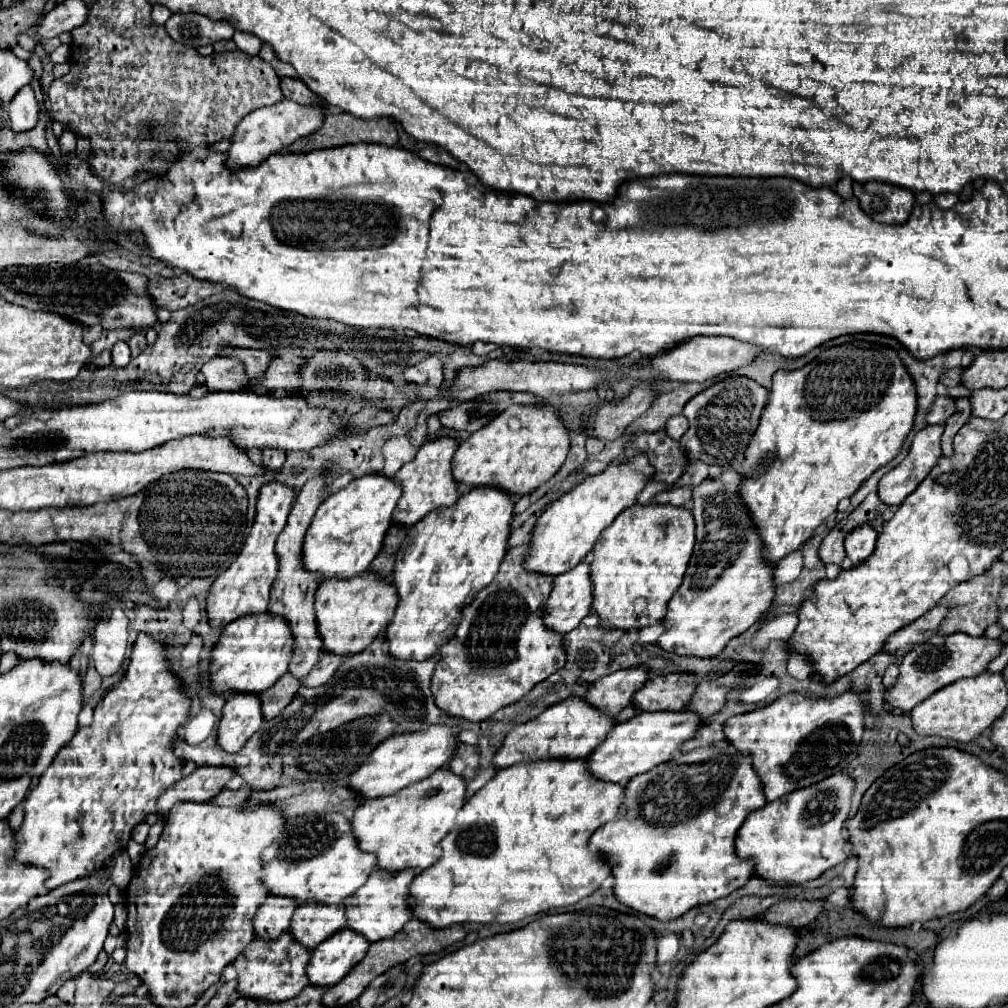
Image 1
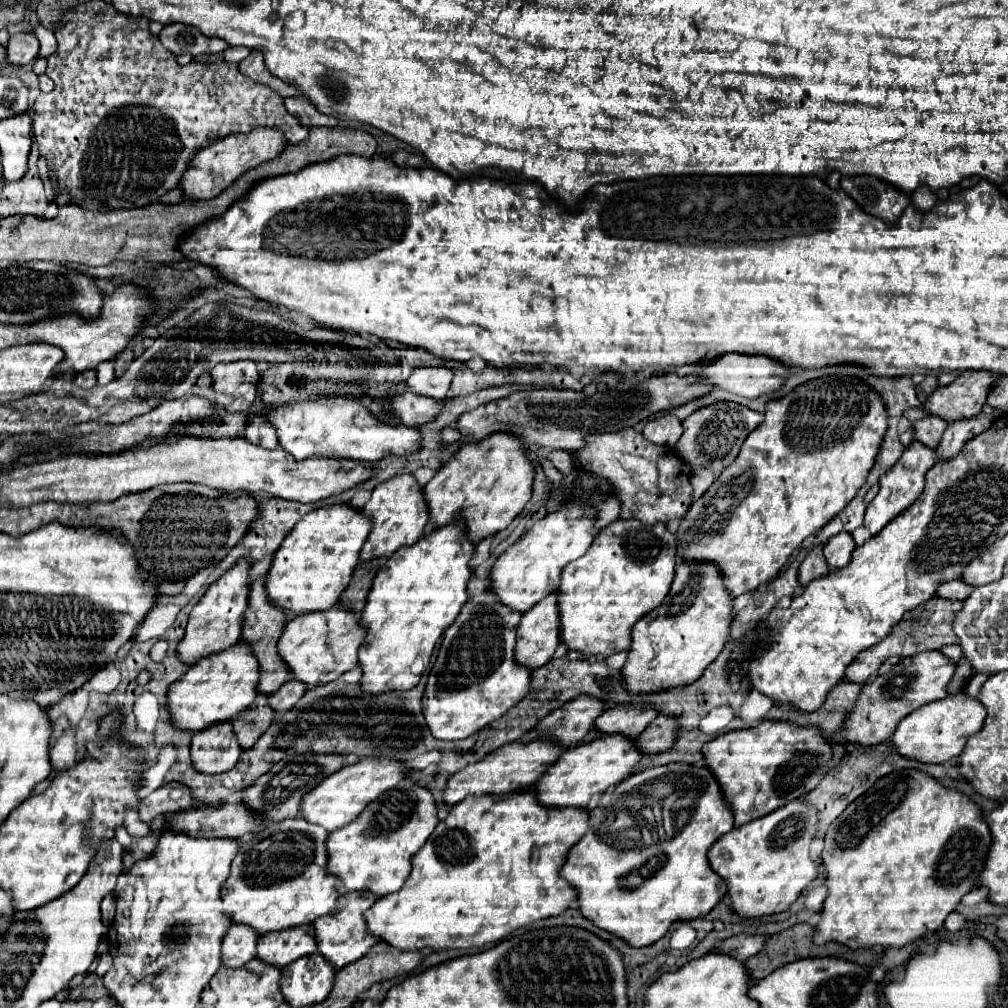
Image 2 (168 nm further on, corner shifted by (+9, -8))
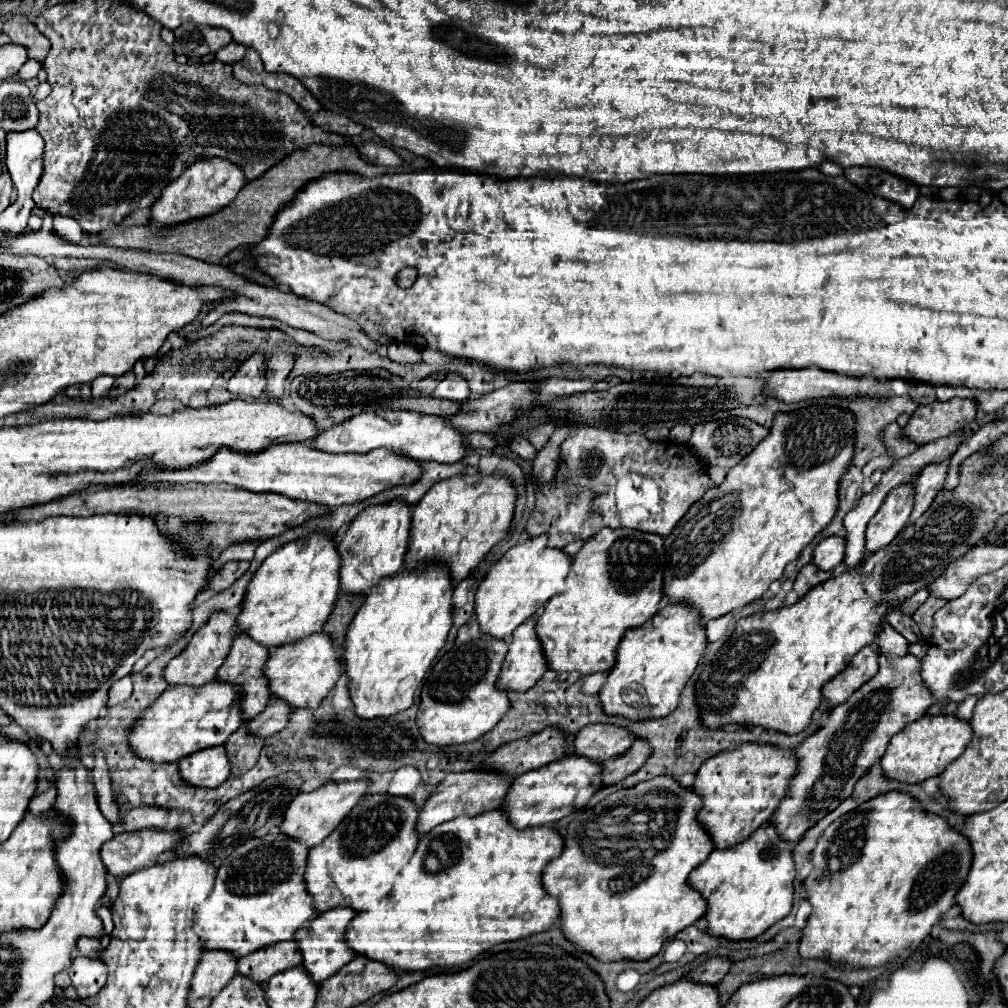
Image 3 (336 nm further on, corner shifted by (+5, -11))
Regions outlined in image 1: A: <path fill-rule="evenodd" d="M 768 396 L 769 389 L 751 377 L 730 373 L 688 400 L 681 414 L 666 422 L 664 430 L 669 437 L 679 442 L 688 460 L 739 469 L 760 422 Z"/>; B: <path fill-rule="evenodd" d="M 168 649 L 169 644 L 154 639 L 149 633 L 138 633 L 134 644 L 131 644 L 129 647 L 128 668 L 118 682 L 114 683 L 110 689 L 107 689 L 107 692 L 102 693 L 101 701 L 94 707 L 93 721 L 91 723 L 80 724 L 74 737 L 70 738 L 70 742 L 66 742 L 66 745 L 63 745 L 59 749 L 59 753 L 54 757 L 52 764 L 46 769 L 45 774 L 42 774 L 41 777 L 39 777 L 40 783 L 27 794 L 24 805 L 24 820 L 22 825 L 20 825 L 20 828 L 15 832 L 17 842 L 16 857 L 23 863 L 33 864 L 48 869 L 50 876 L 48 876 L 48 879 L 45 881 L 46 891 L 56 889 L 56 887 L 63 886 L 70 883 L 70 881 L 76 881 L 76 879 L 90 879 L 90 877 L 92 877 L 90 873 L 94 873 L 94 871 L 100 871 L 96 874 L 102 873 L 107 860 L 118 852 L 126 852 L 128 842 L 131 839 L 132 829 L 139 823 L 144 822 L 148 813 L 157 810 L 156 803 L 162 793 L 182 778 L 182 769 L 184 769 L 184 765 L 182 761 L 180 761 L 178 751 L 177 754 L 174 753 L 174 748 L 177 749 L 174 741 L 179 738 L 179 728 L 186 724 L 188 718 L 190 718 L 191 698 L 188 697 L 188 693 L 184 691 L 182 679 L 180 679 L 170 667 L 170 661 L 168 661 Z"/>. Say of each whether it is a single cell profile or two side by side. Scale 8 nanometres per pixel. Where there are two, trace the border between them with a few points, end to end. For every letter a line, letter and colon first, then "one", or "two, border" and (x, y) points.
A: two, border (681, 413), (687, 420), (688, 425), (679, 441)
B: one

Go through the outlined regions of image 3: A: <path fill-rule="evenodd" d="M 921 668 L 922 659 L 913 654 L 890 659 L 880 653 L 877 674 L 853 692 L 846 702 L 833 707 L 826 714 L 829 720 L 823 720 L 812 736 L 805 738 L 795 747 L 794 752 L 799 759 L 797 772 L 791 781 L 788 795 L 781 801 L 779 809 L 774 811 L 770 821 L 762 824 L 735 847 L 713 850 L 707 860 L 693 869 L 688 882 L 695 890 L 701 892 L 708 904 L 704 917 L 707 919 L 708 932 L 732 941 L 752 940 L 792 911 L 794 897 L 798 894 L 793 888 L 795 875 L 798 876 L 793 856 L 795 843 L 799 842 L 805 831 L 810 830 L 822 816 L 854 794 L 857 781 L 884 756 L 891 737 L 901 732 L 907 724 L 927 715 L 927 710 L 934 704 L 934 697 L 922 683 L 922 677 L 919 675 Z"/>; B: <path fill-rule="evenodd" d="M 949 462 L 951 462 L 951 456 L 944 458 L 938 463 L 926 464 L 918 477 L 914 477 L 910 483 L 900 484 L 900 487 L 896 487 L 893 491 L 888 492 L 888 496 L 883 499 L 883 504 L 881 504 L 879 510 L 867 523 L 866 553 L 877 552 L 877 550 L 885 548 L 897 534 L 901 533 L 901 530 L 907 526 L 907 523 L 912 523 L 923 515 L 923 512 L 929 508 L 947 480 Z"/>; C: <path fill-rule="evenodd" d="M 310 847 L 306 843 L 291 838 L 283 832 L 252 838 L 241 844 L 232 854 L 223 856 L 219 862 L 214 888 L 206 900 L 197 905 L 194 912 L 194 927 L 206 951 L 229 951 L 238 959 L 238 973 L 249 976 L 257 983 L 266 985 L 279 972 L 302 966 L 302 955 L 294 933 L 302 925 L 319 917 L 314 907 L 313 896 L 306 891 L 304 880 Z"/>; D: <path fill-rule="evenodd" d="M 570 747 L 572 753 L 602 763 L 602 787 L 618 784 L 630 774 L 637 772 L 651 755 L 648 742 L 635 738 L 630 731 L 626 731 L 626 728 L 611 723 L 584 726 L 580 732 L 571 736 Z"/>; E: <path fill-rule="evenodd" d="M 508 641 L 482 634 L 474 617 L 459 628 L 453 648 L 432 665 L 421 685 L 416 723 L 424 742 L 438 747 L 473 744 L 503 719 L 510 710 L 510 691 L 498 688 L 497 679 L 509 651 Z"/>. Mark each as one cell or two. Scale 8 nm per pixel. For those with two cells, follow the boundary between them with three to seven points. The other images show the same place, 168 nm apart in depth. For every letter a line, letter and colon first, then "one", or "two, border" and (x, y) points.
A: two, border (769, 822), (776, 828), (776, 831), (782, 838), (788, 839), (794, 844)
B: two, border (916, 477), (913, 485), (913, 506), (908, 518), (909, 522)
C: two, border (293, 939), (259, 947), (238, 959)
D: two, border (635, 738), (626, 750), (606, 759), (602, 763)
E: one

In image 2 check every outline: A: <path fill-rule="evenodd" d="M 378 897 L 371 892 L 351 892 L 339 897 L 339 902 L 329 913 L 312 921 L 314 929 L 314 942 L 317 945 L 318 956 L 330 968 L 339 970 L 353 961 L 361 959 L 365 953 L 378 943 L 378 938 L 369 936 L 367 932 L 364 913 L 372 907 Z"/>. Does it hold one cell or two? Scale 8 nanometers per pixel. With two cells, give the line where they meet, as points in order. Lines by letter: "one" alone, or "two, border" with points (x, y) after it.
A: one

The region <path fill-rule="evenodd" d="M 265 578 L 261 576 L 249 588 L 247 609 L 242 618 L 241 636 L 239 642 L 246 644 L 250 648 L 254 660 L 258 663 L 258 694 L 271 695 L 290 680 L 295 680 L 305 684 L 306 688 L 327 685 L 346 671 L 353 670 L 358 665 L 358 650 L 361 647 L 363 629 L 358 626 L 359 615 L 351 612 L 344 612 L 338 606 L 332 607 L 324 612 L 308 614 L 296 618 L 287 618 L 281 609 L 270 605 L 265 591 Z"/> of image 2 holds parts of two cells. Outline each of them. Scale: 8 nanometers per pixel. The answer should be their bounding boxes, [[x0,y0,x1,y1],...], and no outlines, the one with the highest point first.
[[239,576,293,696],[277,606,363,688]]

